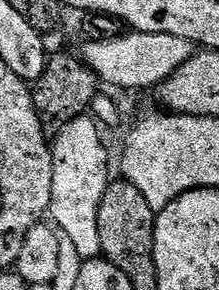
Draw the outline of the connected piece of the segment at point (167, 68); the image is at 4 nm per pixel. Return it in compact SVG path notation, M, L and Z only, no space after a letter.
M132 30L113 41L88 42L85 62L99 79L100 84L111 87L124 87L127 91L139 91L142 87L158 88L189 57L196 53L194 43L186 43L184 39L174 39L172 35L154 35L144 31Z

